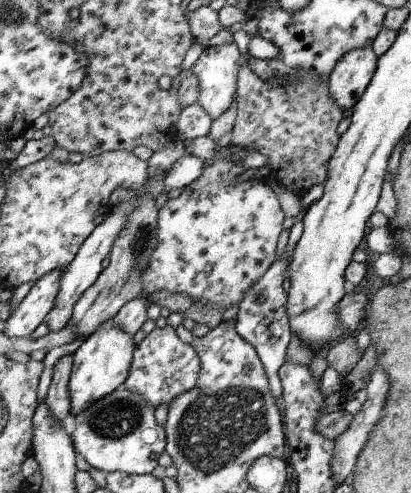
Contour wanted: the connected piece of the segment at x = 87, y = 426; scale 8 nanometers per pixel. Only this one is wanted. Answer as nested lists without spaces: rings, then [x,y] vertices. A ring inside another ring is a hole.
[[[123,386],[93,402],[85,411],[72,419],[70,436],[74,450],[79,453],[89,465],[105,474],[121,472],[125,475],[145,475],[153,473],[158,466],[159,457],[166,451],[166,433],[155,419],[154,409],[136,393],[128,392]]]

